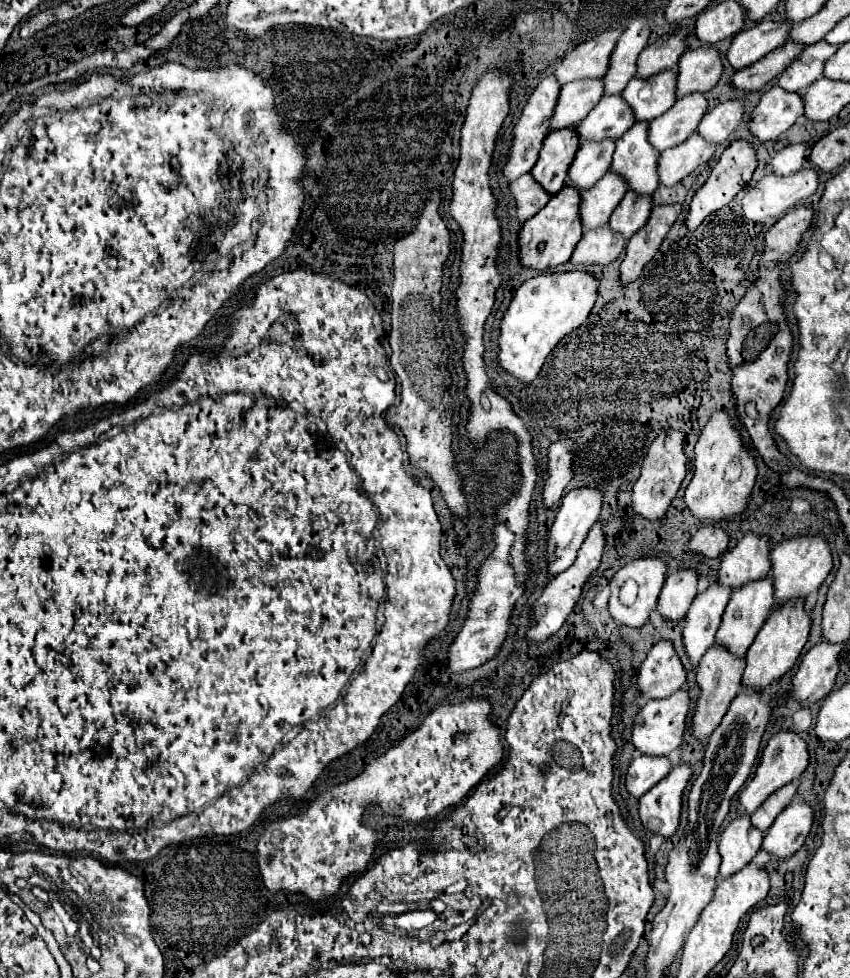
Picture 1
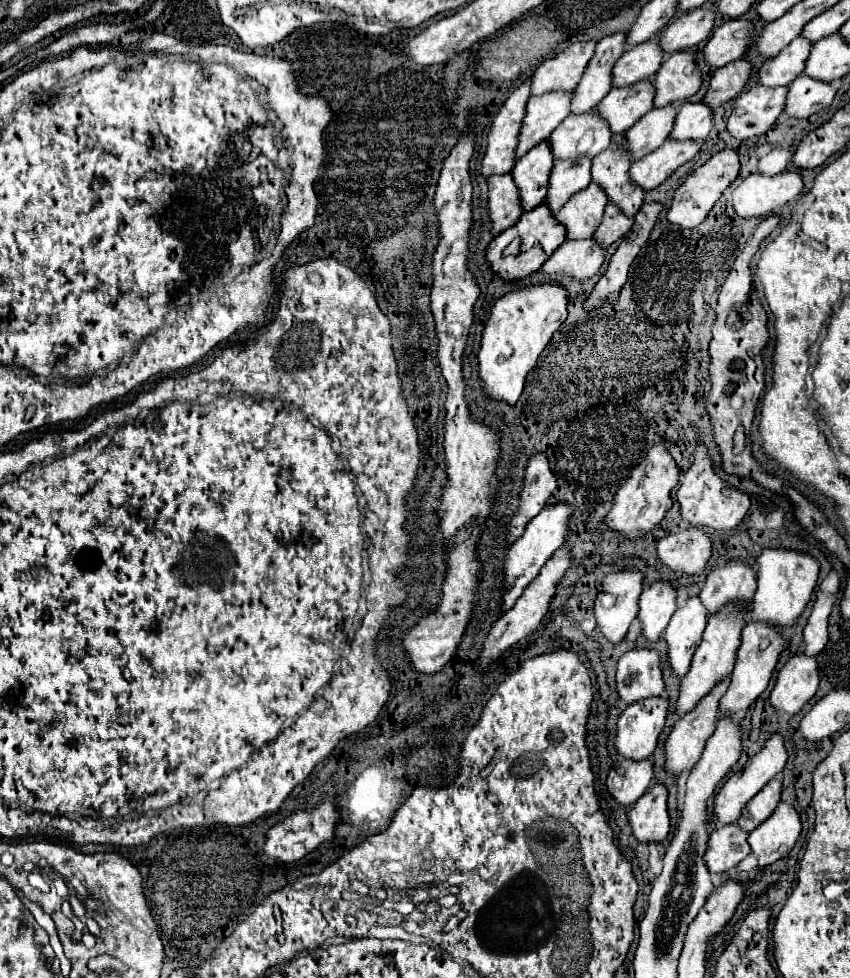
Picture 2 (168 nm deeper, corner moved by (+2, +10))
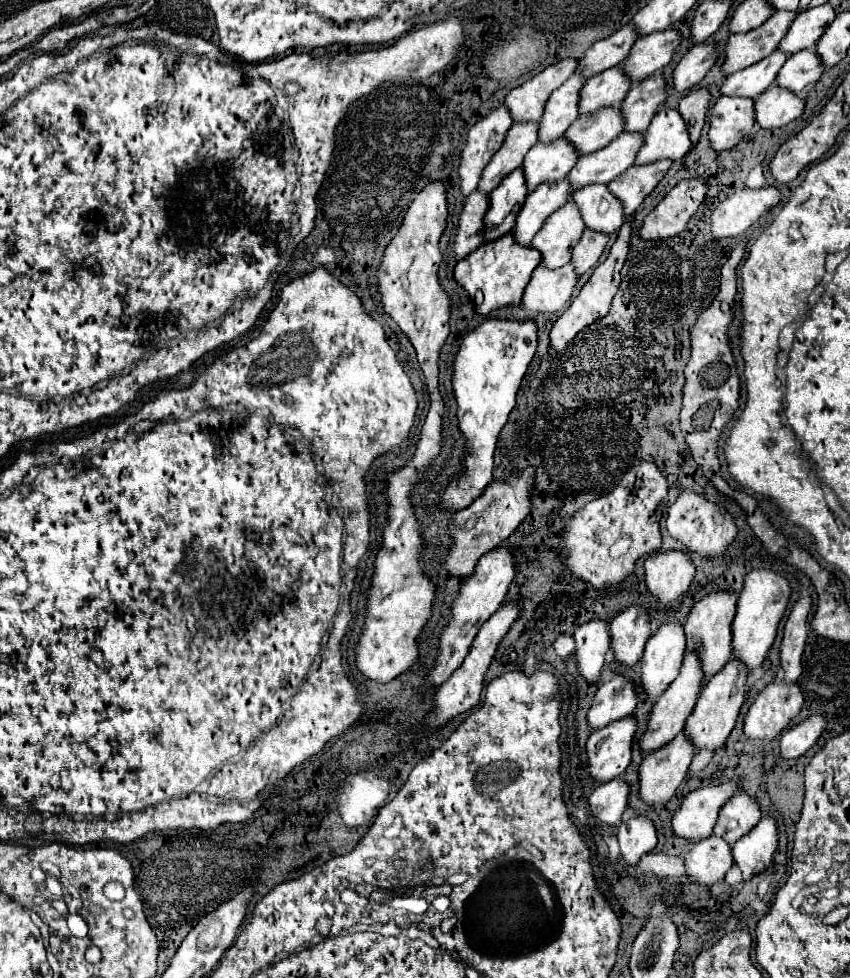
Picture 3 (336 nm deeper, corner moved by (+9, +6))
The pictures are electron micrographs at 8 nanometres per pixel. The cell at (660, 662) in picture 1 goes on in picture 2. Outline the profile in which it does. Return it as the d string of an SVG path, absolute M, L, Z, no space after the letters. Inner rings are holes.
M633 649L617 663L617 691L625 703L657 697L665 691L661 657L655 649Z

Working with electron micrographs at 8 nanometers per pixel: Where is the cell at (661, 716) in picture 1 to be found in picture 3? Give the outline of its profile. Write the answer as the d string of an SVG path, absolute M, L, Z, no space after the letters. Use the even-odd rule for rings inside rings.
M632 717L620 719L594 731L586 741L586 773L600 783L616 779L630 765L632 757L632 737L636 731L636 721Z

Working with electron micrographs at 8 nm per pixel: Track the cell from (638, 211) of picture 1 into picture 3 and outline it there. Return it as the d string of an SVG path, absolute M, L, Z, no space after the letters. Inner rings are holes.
M594 231L582 233L580 241L572 247L572 261L570 261L578 277L582 277L590 267L598 263L606 243L608 243L608 235L604 233L594 233Z

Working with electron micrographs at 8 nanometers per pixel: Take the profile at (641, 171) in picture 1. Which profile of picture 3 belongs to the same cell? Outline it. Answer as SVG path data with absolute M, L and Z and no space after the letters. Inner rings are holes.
M588 185L572 193L586 229L596 233L616 233L624 223L624 209L606 185Z

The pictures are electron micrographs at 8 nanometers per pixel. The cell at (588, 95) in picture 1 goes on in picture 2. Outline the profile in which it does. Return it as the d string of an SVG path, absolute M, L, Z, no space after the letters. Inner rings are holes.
M543 93L531 97L527 103L527 115L519 135L517 157L525 155L531 147L549 137L555 127L571 113L571 93Z

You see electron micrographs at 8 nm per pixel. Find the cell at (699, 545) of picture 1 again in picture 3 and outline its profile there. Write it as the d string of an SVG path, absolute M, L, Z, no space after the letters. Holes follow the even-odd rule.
M660 551L650 555L644 563L644 569L650 595L654 595L664 607L680 599L694 579L692 561L680 551Z

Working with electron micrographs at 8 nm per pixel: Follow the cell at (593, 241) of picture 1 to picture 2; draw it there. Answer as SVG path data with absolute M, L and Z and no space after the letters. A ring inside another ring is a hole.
M595 239L583 241L565 241L541 267L549 279L557 279L559 275L569 275L575 279L587 279L599 273L605 261L605 249L595 245Z

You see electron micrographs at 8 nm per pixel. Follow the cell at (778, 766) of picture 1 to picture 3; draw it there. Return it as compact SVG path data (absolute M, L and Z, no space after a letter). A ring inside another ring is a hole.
M732 779L716 787L702 787L696 791L690 791L680 809L672 817L672 831L676 837L688 839L688 841L700 841L712 835L712 829L716 825L716 817L720 807L740 791L740 781Z

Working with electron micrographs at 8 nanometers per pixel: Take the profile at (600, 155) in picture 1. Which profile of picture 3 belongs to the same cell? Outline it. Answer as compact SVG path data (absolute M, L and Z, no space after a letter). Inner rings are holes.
M548 181L540 185L540 189L526 195L526 201L516 217L516 225L510 235L518 241L518 245L528 245L538 229L544 225L546 217L560 209L572 195L570 183L562 181Z

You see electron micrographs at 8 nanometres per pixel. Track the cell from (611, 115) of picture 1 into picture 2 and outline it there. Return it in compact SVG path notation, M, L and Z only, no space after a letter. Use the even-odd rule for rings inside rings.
M595 109L591 113L571 113L549 137L551 151L561 159L575 157L595 157L607 149L611 139L611 129Z

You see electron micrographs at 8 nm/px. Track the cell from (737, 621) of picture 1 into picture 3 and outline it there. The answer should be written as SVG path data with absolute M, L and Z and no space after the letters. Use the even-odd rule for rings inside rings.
M686 653L684 655L684 661L682 661L682 667L680 667L680 673L678 677L670 683L670 687L660 695L660 699L654 703L652 711L650 711L650 717L648 717L648 727L646 731L640 735L638 739L638 745L640 745L640 751L646 755L646 753L652 753L654 749L660 749L664 747L666 743L670 743L682 729L684 729L684 723L688 719L688 715L692 713L694 705L696 705L696 699L698 699L698 693L702 689L702 679L704 679L704 673L700 669L700 661L696 657L696 653Z

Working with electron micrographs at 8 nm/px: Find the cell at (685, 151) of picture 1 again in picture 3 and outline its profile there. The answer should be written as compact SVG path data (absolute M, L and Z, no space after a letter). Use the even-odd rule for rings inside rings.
M664 159L652 165L630 167L608 183L608 191L614 193L614 197L618 197L618 201L622 203L624 215L632 215L636 211L636 207L646 199L646 195L650 195L652 189L660 183L670 165L672 161Z

